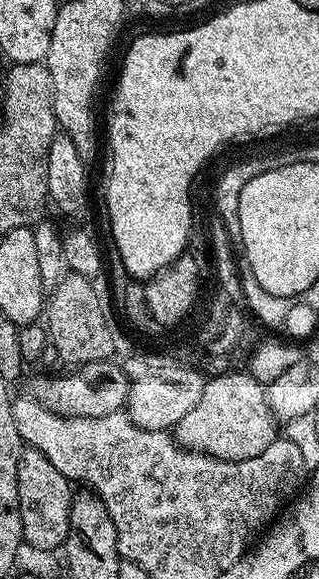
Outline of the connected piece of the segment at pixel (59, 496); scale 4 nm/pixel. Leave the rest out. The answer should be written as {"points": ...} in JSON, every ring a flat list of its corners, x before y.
{"points":[[24,447,21,451,21,463,17,463,17,487,21,491,21,527,24,542,33,547,45,548,48,551,62,550,67,543,69,511,73,496,72,482,67,480,41,451]]}

